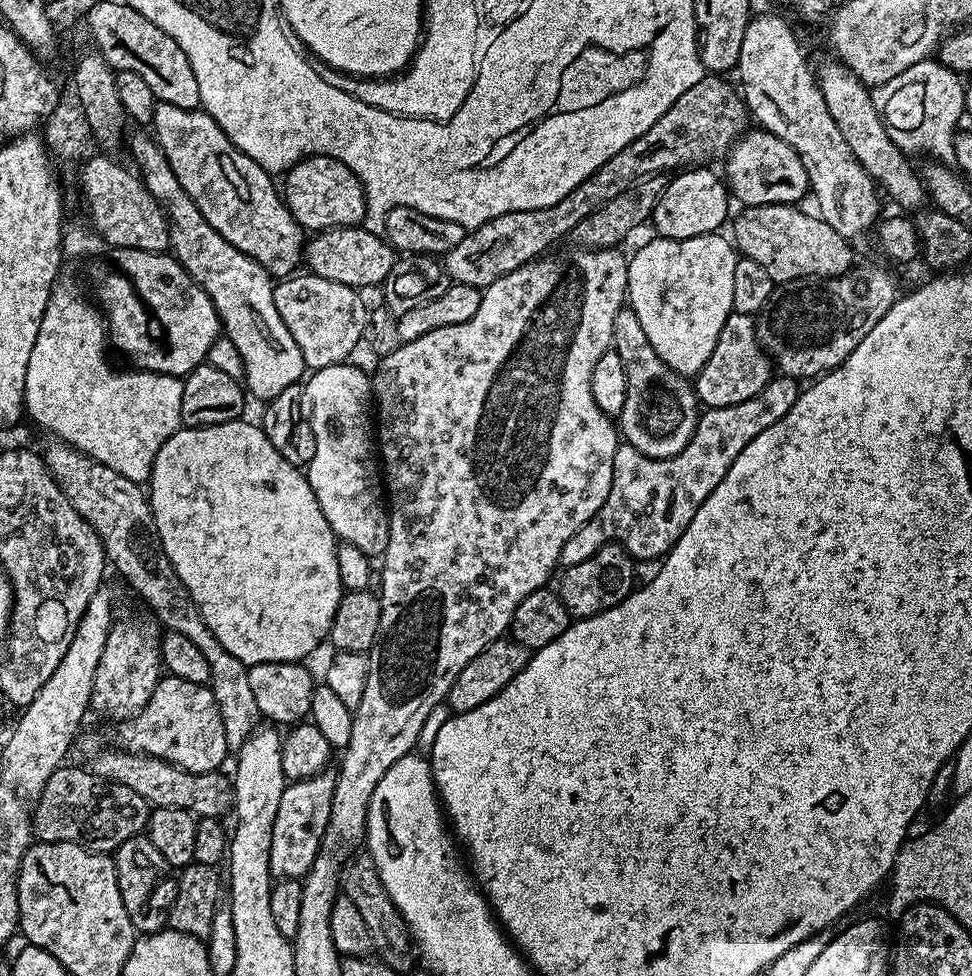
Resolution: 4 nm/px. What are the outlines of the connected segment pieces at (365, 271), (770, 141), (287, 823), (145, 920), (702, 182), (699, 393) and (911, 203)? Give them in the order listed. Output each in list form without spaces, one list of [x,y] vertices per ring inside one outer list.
[[[367,227],[330,228],[313,235],[306,244],[306,268],[314,276],[321,276],[330,282],[342,282],[357,290],[383,285],[384,279],[392,273],[392,266],[398,259],[397,253],[384,236],[375,236]]]
[[[763,130],[745,131],[732,146],[726,157],[728,176],[726,184],[731,195],[741,201],[741,205],[750,204],[794,204],[799,205],[803,196],[809,195],[806,166],[802,166],[802,158],[794,154],[782,138]]]
[[[323,770],[316,776],[289,783],[285,787],[270,838],[270,866],[273,877],[303,878],[308,875],[324,842],[335,785],[336,772]]]
[[[146,834],[126,838],[122,846],[118,846],[114,853],[116,861],[116,877],[118,878],[118,890],[122,894],[122,906],[126,906],[126,914],[130,914],[130,922],[136,927],[137,933],[163,932],[168,923],[168,911],[174,902],[176,893],[176,876],[174,869],[162,858],[162,853],[154,847],[154,842]]]
[[[696,166],[669,179],[663,194],[658,198],[650,221],[651,227],[656,227],[657,237],[666,240],[685,240],[695,236],[707,236],[723,229],[720,227],[723,226],[724,219],[725,224],[729,219],[730,192],[725,181],[721,177],[719,180],[712,170],[708,166]]]
[[[732,312],[722,326],[722,334],[718,334],[718,342],[714,342],[710,358],[706,358],[706,366],[702,366],[702,370],[694,377],[696,399],[704,408],[738,406],[738,402],[754,398],[754,394],[761,392],[773,376],[774,365],[768,353],[760,346],[755,319]]]
[[[830,60],[821,70],[819,68],[818,83],[830,116],[838,123],[842,138],[846,139],[854,156],[862,162],[868,176],[876,180],[881,189],[886,194],[888,192],[898,205],[912,208],[911,210],[919,209],[923,200],[926,200],[927,189],[915,167],[912,168],[908,162],[910,160],[907,155],[891,140],[882,115],[873,103],[869,87],[837,60]]]

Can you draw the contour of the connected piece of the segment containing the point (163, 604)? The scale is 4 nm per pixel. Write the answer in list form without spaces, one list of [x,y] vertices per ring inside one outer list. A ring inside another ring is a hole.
[[[52,442],[48,449],[43,449],[42,455],[49,474],[58,482],[61,492],[66,494],[66,498],[78,510],[78,514],[82,514],[82,518],[86,518],[92,529],[98,534],[104,547],[107,563],[111,567],[113,564],[124,575],[125,582],[148,603],[149,610],[153,612],[149,613],[154,617],[157,625],[161,629],[177,632],[190,638],[190,642],[194,642],[194,646],[198,647],[198,650],[205,656],[210,667],[209,683],[215,701],[218,703],[223,730],[226,733],[226,742],[229,749],[238,750],[257,731],[262,720],[258,702],[255,701],[254,693],[251,692],[249,665],[242,663],[240,659],[230,654],[218,638],[214,637],[214,630],[210,630],[210,626],[206,626],[190,590],[186,590],[182,578],[178,578],[170,558],[166,558],[164,549],[160,547],[158,526],[154,522],[149,493],[141,485],[130,482],[130,478],[122,478],[122,474],[118,474],[118,470],[110,470],[110,466],[98,462],[93,456],[87,456],[69,444]]]

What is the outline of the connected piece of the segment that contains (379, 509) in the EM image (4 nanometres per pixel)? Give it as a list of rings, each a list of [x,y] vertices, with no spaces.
[[[352,362],[315,369],[306,380],[306,404],[309,409],[312,407],[312,432],[316,435],[316,449],[306,475],[322,514],[326,514],[326,522],[330,522],[332,533],[343,543],[358,546],[370,558],[383,557],[388,545],[388,509],[374,451],[374,397],[369,373],[355,368]]]

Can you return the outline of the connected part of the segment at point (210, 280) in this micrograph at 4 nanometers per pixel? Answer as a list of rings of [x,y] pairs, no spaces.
[[[151,135],[134,137],[132,154],[136,158],[135,167],[140,179],[168,217],[171,251],[192,275],[193,282],[212,299],[216,313],[220,315],[223,335],[238,346],[238,354],[244,363],[242,380],[247,391],[251,395],[253,392],[260,402],[267,402],[282,394],[286,386],[301,383],[306,376],[302,350],[298,350],[298,342],[290,338],[290,330],[286,330],[286,322],[282,322],[278,306],[274,306],[273,277],[258,266],[258,262],[242,254],[242,250],[230,246],[218,230],[208,225],[198,206],[194,206],[190,194],[178,186],[170,162],[166,162],[164,151]]]

